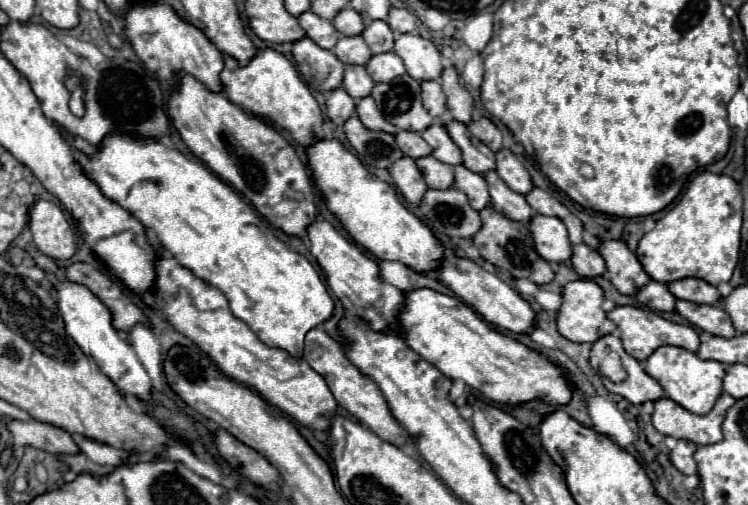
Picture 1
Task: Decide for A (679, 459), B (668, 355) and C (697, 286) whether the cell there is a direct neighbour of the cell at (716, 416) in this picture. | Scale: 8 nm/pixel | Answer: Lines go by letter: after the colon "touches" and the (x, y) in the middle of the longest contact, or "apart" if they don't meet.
A: touches (687, 439)
B: touches (692, 411)
C: apart

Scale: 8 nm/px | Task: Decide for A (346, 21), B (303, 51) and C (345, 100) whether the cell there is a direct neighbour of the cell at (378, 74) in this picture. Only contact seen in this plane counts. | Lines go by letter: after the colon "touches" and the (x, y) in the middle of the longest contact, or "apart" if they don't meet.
A: apart
B: apart
C: apart

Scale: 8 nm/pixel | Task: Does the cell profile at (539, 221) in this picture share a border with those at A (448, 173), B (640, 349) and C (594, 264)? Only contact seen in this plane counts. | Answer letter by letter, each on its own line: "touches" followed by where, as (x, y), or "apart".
A: apart
B: apart
C: touches (571, 253)

